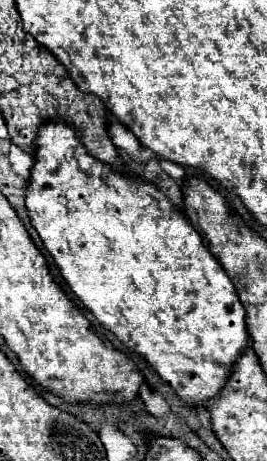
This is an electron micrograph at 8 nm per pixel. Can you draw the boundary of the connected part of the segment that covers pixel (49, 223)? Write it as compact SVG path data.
M66 123L42 125L42 131L38 131L36 147L38 149L36 149L36 159L34 159L34 167L32 167L32 177L30 177L30 185L26 189L26 209L28 209L28 215L30 215L34 229L38 231L40 239L44 241L44 247L48 249L48 253L54 257L54 261L56 261L62 277L66 279L68 287L72 289L72 293L84 303L84 307L110 333L114 333L128 349L132 349L134 353L144 357L154 367L154 371L162 377L162 381L166 381L188 407L196 409L196 407L206 405L214 397L218 397L218 393L222 393L222 389L226 387L226 381L230 379L234 363L250 347L250 337L248 337L248 329L246 329L246 321L244 321L244 317L246 317L244 305L238 301L236 289L234 289L232 281L228 279L228 275L224 273L224 269L220 267L220 263L214 261L210 251L204 247L198 231L188 223L186 217L182 217L172 207L172 203L154 185L150 185L146 181L138 181L130 175L120 175L120 173L112 171L110 167L106 167L102 161L94 159L86 151L86 147L80 143L74 129L70 129Z

